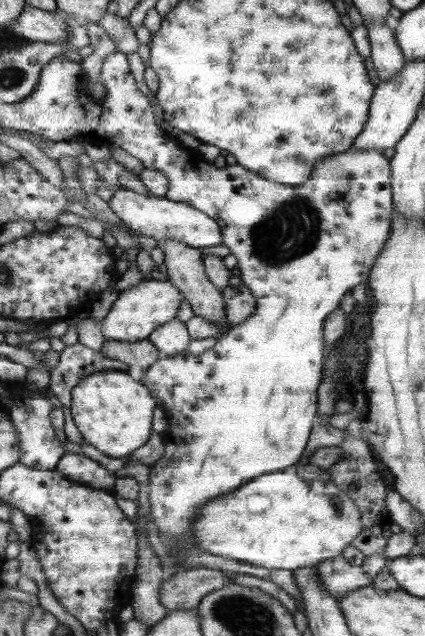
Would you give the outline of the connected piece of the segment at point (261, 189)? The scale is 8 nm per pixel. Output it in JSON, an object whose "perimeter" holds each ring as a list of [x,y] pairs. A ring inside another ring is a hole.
{"perimeter":[[[119,51],[108,56],[102,68],[102,77],[104,78],[106,86],[104,102],[100,103],[87,98],[82,104],[83,111],[87,112],[89,122],[91,122],[91,138],[89,138],[89,140],[93,140],[93,142],[81,140],[79,134],[75,136],[74,140],[82,144],[87,143],[90,148],[122,148],[125,152],[131,154],[131,156],[139,158],[146,169],[155,169],[166,174],[170,182],[170,189],[166,194],[169,200],[194,205],[195,208],[207,213],[207,216],[210,216],[213,220],[217,220],[221,225],[223,230],[223,245],[239,260],[238,269],[241,275],[240,278],[244,285],[254,292],[254,296],[257,300],[257,311],[255,311],[255,315],[247,319],[243,324],[233,326],[228,334],[217,340],[213,348],[205,351],[200,356],[194,356],[189,352],[177,356],[163,356],[155,362],[155,364],[151,365],[151,368],[148,369],[143,380],[143,384],[145,384],[147,389],[159,400],[160,406],[167,410],[167,415],[170,420],[170,429],[164,433],[168,443],[166,454],[161,456],[155,464],[148,466],[150,516],[158,528],[162,544],[167,548],[168,557],[174,564],[181,565],[182,559],[181,556],[177,555],[178,552],[168,548],[170,548],[170,544],[173,540],[184,540],[184,542],[189,542],[189,544],[198,544],[194,537],[193,521],[195,521],[197,512],[199,512],[205,504],[209,504],[211,500],[219,498],[221,492],[223,492],[223,494],[229,494],[229,492],[237,490],[239,486],[243,486],[243,484],[255,480],[258,476],[293,467],[294,464],[297,464],[304,458],[311,436],[311,429],[314,427],[318,417],[318,404],[320,401],[318,390],[324,380],[324,366],[330,351],[326,346],[325,339],[325,324],[327,318],[340,308],[341,300],[347,296],[347,292],[349,292],[355,284],[359,284],[361,280],[367,278],[367,272],[370,272],[371,267],[374,266],[375,259],[378,258],[383,247],[386,246],[387,240],[390,239],[393,203],[393,189],[389,188],[390,162],[387,162],[387,160],[381,156],[381,150],[359,150],[358,148],[351,147],[347,152],[319,160],[312,177],[307,180],[305,184],[299,186],[289,186],[288,184],[267,180],[266,177],[261,176],[258,172],[251,172],[251,169],[245,168],[238,162],[236,165],[226,165],[223,168],[218,168],[214,166],[212,162],[203,159],[196,149],[183,147],[177,143],[163,127],[157,126],[153,108],[150,106],[150,97],[143,91],[140,91],[126,53]]]}

